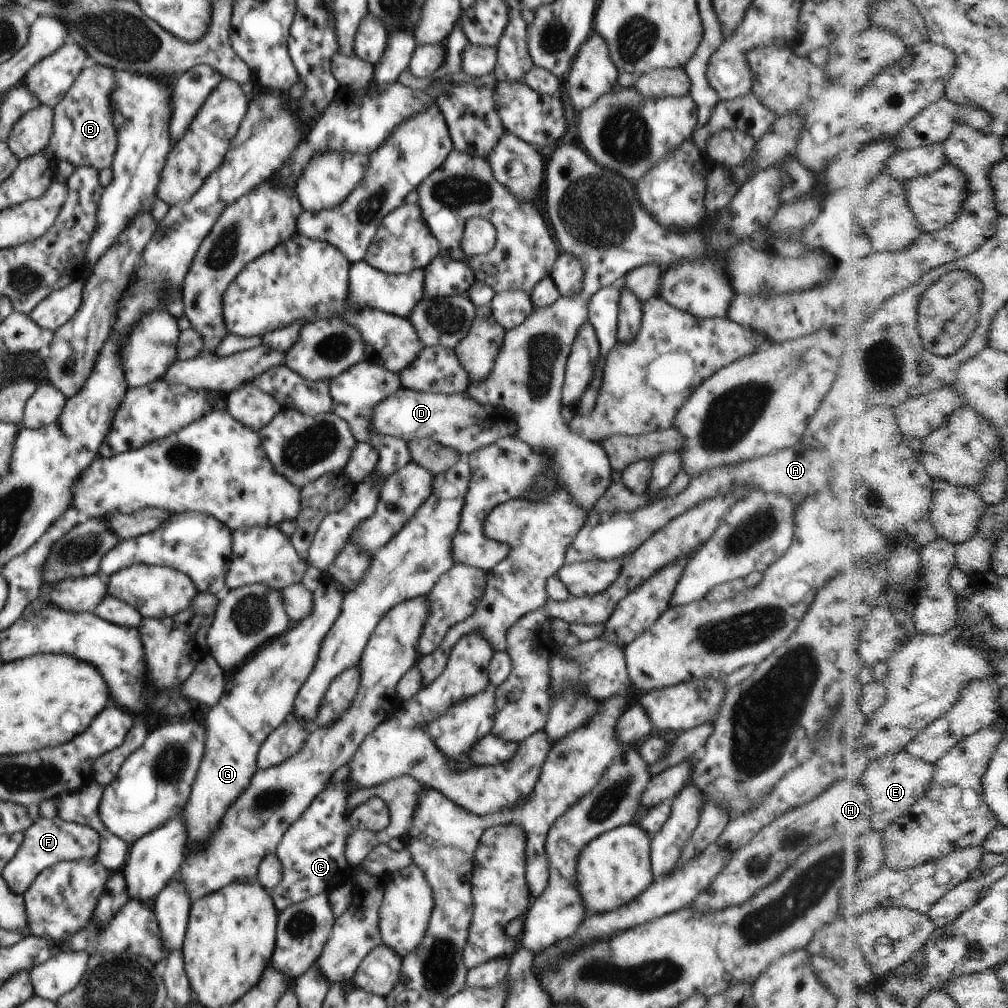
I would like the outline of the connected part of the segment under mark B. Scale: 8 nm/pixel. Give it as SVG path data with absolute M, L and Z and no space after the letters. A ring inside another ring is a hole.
M90 63L73 80L62 100L53 108L53 135L42 154L54 165L68 160L74 167L94 167L98 172L112 166L118 136L112 122L110 92L114 90L114 70L107 66Z

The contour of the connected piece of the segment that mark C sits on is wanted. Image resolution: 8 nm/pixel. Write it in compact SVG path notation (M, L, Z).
M328 784L304 811L303 816L284 833L275 852L283 864L283 877L270 894L278 911L313 896L329 894L340 884L349 882L355 867L345 859L348 835L354 829L382 831L388 826L389 810L382 799L370 799L355 809L349 808L347 798L351 788L348 784L346 792L342 786L330 788Z

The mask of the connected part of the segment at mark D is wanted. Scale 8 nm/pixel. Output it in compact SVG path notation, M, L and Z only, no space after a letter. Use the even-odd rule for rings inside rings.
M401 388L375 406L371 427L375 433L400 437L406 442L429 438L468 456L506 436L514 437L519 426L512 412L480 404L466 392L445 395Z

